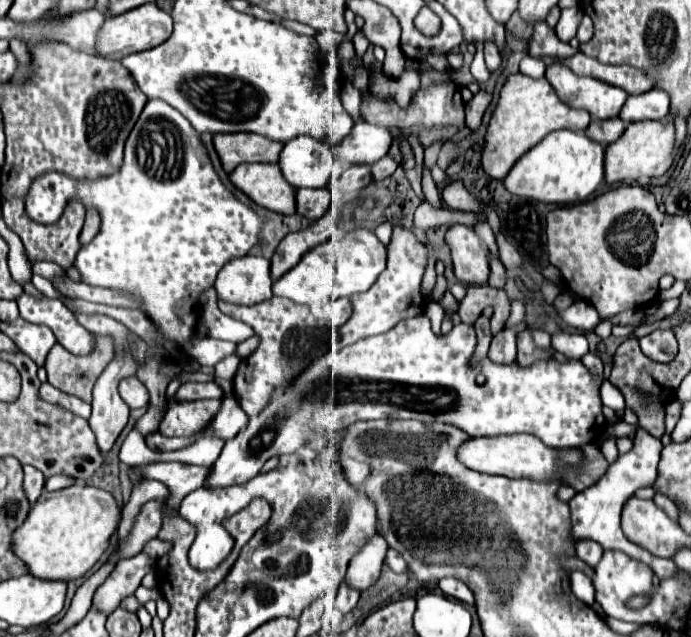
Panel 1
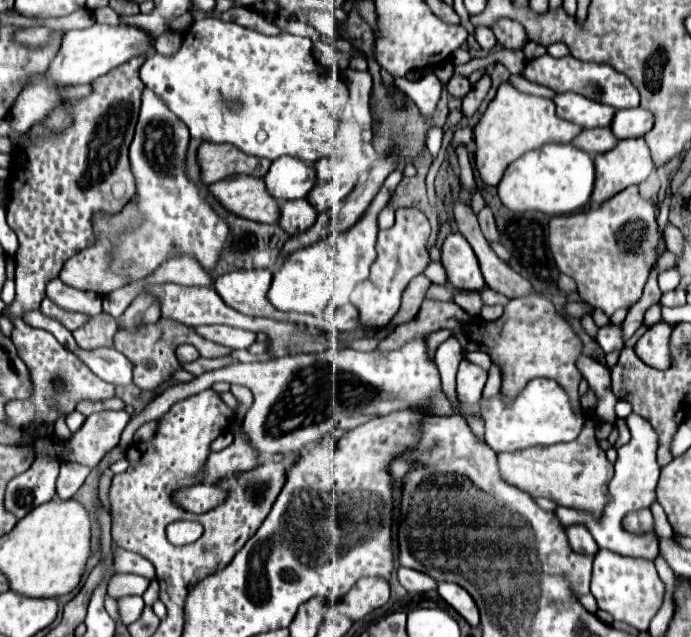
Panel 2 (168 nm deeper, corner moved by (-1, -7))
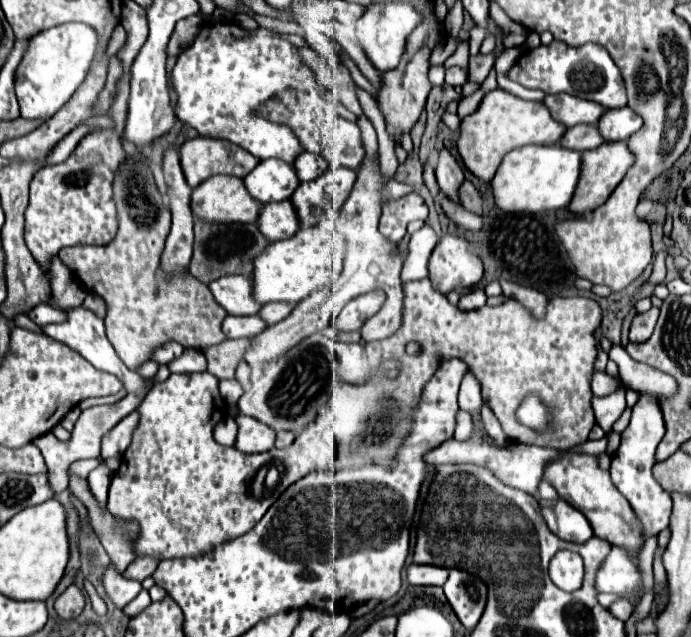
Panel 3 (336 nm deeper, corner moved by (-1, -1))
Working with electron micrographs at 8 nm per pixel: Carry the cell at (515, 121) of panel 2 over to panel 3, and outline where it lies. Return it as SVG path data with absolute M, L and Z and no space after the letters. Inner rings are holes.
M496 88L482 98L474 114L462 120L458 152L474 176L490 182L506 152L526 144L556 144L564 132L566 126L554 120L542 102L528 102L502 88Z

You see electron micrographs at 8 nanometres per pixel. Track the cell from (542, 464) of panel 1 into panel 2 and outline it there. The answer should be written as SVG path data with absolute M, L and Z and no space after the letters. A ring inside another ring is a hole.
M588 412L584 430L580 438L576 438L576 442L536 446L520 452L498 454L500 474L504 476L504 480L528 492L530 496L544 496L556 502L558 506L588 510L594 518L600 518L600 514L608 506L608 482L612 480L614 466L608 462L604 450L598 448L598 442L594 436L596 422L598 422L598 416L594 414L592 418L592 414Z

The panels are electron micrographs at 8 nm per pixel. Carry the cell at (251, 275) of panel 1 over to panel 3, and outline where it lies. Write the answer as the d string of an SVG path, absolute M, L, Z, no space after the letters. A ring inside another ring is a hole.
M242 274L222 276L208 284L216 302L234 316L254 316L260 312L262 304L254 300L252 278Z

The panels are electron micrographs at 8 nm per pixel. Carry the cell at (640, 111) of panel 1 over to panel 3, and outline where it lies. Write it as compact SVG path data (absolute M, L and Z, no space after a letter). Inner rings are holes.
M624 106L606 110L598 124L600 132L604 134L604 140L616 142L616 140L628 140L642 126L642 118L636 112L632 112L632 108Z

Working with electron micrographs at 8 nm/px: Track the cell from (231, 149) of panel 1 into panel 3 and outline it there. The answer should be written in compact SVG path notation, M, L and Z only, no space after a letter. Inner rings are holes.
M196 136L192 140L186 140L180 148L180 164L186 176L188 186L196 188L198 184L202 184L206 178L214 176L214 174L232 174L238 178L248 176L256 166L258 166L258 158L252 156L250 152L244 152L240 146L228 142L228 140L212 140L206 136Z

